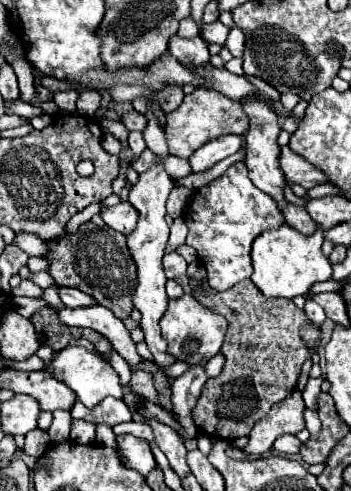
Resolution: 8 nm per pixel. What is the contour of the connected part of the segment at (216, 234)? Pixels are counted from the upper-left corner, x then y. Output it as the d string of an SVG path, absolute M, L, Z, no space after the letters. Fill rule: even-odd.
M245 163L231 165L219 179L197 189L183 215L189 235L185 245L193 247L207 269L209 285L215 291L227 291L253 273L251 267L251 243L267 229L277 229L283 223L283 213L275 199L269 199L247 177Z

